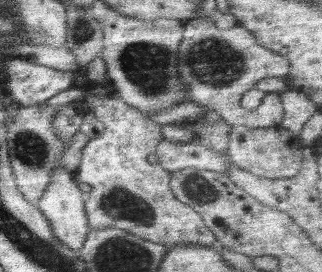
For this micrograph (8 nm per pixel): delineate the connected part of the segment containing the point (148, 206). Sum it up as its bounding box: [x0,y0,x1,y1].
[73,75,217,246]

